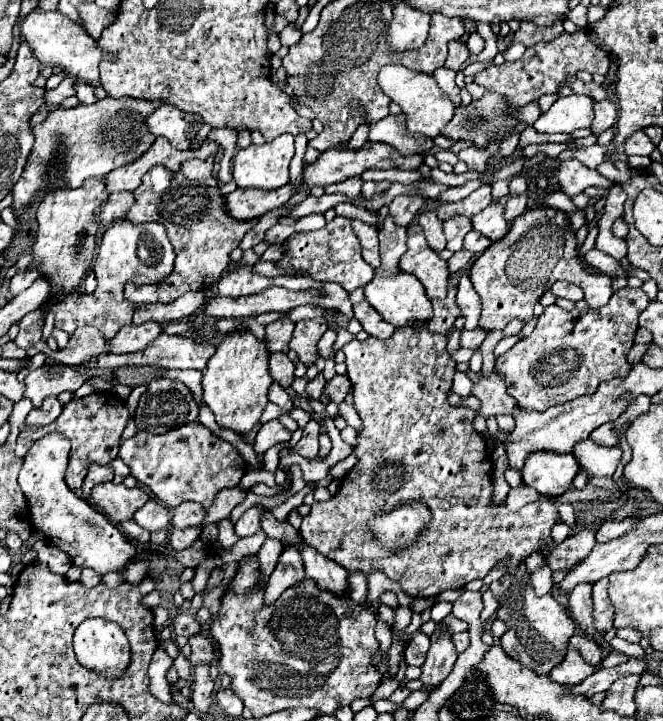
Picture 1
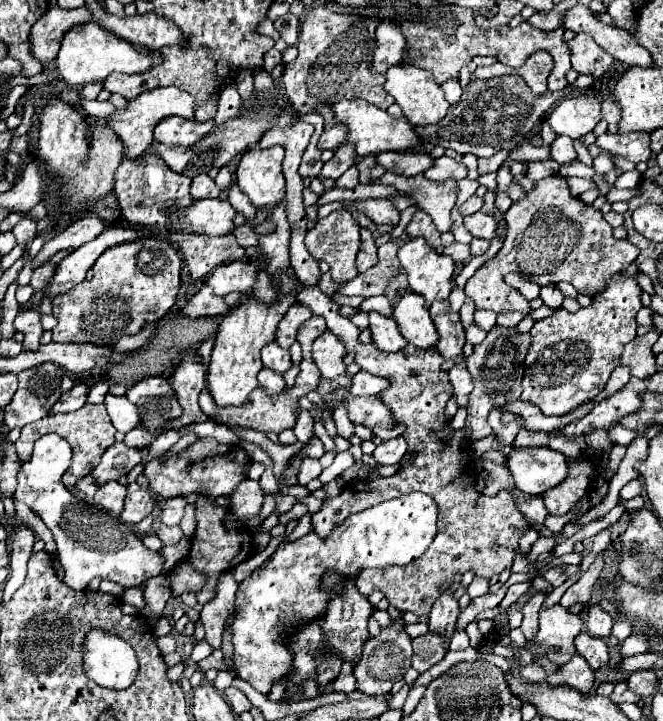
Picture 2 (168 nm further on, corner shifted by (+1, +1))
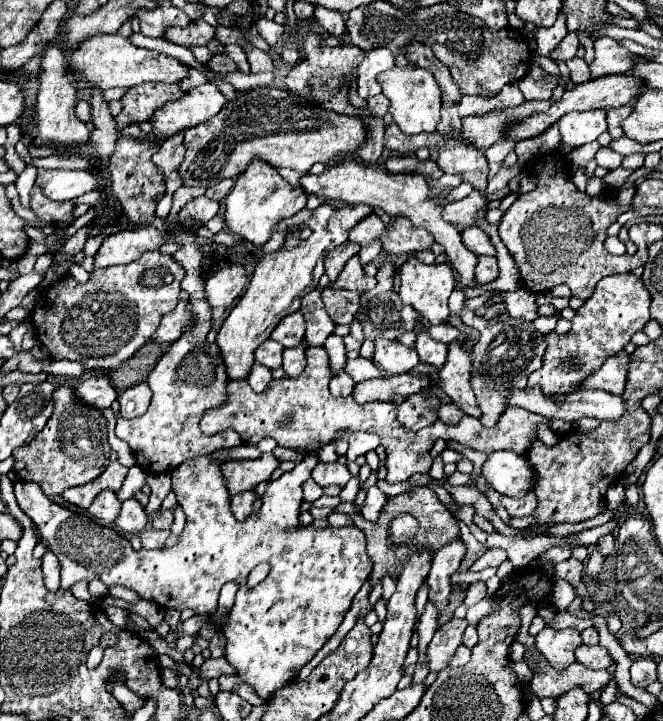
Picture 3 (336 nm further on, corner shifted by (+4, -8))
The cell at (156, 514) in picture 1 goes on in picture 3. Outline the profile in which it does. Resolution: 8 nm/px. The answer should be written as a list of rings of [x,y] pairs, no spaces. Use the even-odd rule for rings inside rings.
[[[135,498],[125,500],[123,506],[121,506],[121,514],[115,520],[115,524],[127,534],[139,534],[147,526],[145,508]]]

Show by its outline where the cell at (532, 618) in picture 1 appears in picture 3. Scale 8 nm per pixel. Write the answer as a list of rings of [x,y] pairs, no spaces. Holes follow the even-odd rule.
[[[545,626],[535,636],[535,648],[547,656],[549,664],[557,670],[567,668],[575,662],[575,648],[581,644],[581,634],[575,628],[567,630],[553,630],[551,626]]]

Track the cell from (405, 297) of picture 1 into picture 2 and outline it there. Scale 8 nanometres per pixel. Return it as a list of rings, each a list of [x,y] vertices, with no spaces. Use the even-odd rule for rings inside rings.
[[[408,291],[406,295],[398,297],[398,305],[394,307],[394,319],[406,341],[416,347],[434,347],[440,341],[430,313],[424,307],[424,297],[416,293]]]

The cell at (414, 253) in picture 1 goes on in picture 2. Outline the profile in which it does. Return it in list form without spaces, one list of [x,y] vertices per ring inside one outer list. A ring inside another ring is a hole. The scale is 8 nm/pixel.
[[[410,239],[398,251],[400,265],[408,275],[408,289],[426,299],[426,307],[434,301],[444,301],[452,289],[454,261],[448,255],[438,255],[426,239]]]

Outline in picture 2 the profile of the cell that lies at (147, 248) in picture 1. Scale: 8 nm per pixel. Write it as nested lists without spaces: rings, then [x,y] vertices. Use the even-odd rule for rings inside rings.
[[[156,237],[110,247],[96,259],[92,279],[52,299],[52,315],[58,321],[52,329],[52,341],[114,345],[122,335],[136,335],[144,325],[160,321],[174,307],[180,289],[180,267],[178,251]]]

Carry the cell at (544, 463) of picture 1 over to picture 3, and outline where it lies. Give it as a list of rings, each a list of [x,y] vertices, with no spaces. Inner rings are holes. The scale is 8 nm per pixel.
[[[509,450],[489,454],[481,472],[499,494],[511,498],[519,498],[531,492],[537,480],[537,472],[529,460]]]

